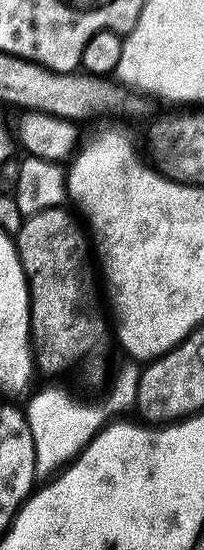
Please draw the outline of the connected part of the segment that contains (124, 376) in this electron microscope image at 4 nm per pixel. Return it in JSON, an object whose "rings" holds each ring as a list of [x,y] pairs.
{"rings":[[[127,364],[131,365],[125,366],[116,375],[115,386],[100,401],[78,401],[63,389],[43,389],[40,393],[30,394],[31,402],[25,405],[25,416],[35,444],[35,472],[40,478],[50,478],[76,457],[104,425],[120,415],[130,414],[127,412],[136,408],[141,369],[138,364]]]}

